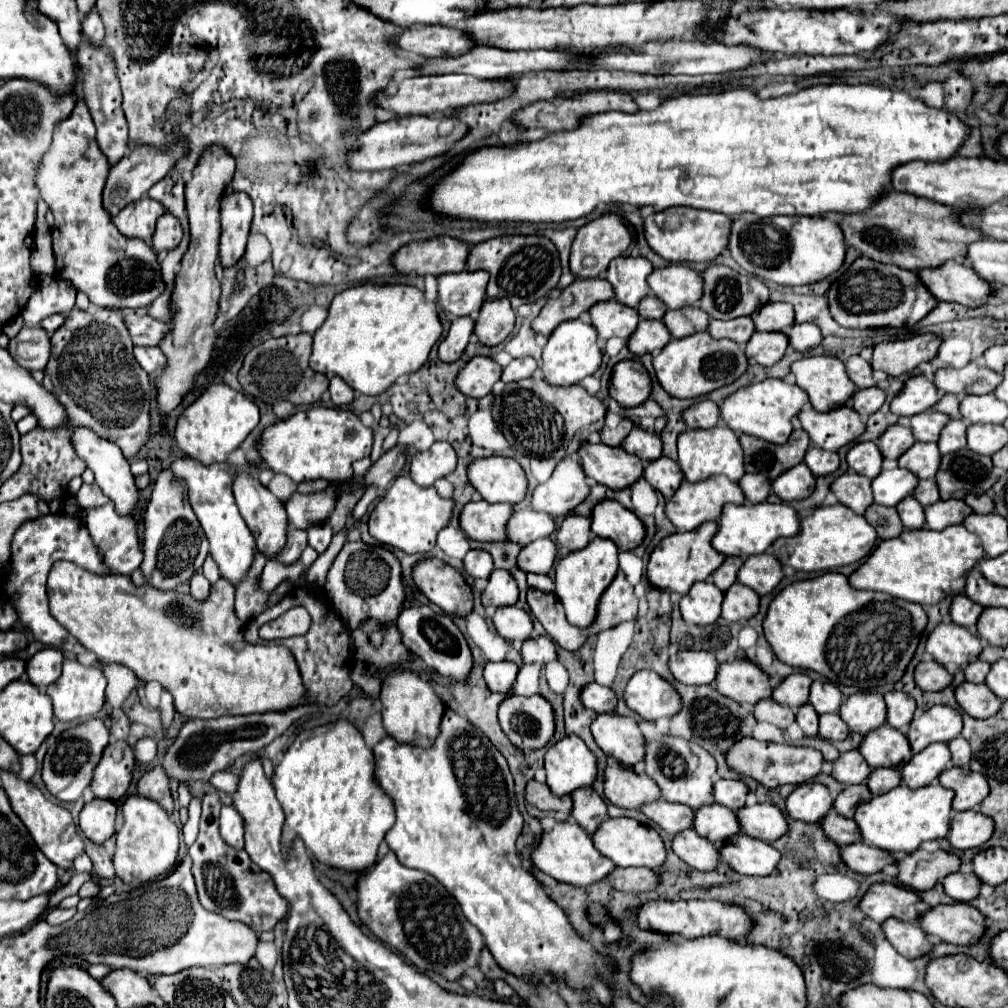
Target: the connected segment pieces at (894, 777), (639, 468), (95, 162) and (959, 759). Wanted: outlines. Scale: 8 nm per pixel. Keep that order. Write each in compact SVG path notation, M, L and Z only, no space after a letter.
M876 768L866 784L872 790L872 794L876 796L876 794L884 794L884 792L900 786L900 782L902 782L902 776L896 768Z
M586 442L578 454L586 476L612 490L630 488L636 480L642 478L644 472L642 460L624 448L612 448L602 442Z
M78 100L72 114L54 128L52 144L46 150L46 154L40 158L36 168L36 184L40 188L40 196L46 200L50 212L54 214L52 242L54 242L54 256L58 262L56 274L72 282L76 290L86 292L88 298L98 306L134 310L152 304L152 300L156 300L164 292L164 280L162 280L158 256L152 250L152 246L148 246L144 240L122 236L118 228L112 224L108 212L104 212L104 206L100 204L100 196L104 190L108 168L110 164L108 160L104 160L104 154L96 144L96 128L90 110L84 100Z
M962 736L954 738L948 742L950 752L952 752L952 766L968 766L970 758L972 758L972 750L968 740L964 740Z

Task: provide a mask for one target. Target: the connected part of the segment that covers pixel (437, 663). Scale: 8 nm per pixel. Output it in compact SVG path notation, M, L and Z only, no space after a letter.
M418 606L418 608L406 608L398 616L396 622L398 630L402 632L404 644L420 656L430 668L434 668L440 676L454 678L456 682L466 684L472 670L472 652L464 638L464 634L458 630L458 626L452 622L446 614L436 614L430 606Z

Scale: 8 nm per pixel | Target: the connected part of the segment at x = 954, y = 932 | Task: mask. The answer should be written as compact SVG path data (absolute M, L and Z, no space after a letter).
M940 904L922 914L920 928L928 936L936 936L956 946L978 944L986 932L986 918L970 904Z

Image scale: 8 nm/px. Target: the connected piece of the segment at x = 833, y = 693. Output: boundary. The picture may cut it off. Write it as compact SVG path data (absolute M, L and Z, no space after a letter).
M814 682L810 692L810 702L818 714L838 712L842 704L842 692L832 682Z

